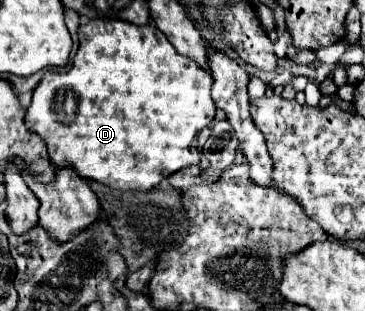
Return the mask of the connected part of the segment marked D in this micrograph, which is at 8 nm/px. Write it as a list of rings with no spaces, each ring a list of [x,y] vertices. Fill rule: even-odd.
[[[93,19],[87,25],[79,27],[79,51],[71,63],[71,67],[67,71],[47,71],[41,79],[41,83],[37,85],[37,89],[33,91],[33,101],[27,109],[27,125],[31,131],[39,133],[43,137],[43,141],[47,143],[49,149],[49,157],[53,161],[53,165],[63,167],[69,165],[73,167],[83,179],[93,179],[99,183],[105,183],[113,189],[121,189],[121,191],[129,191],[129,189],[141,189],[147,191],[155,185],[159,185],[161,179],[169,177],[171,173],[189,167],[189,165],[197,165],[199,163],[199,147],[197,147],[197,135],[201,133],[201,129],[205,129],[213,115],[215,115],[215,105],[211,99],[211,87],[213,87],[213,77],[207,69],[199,67],[195,61],[191,61],[189,57],[177,53],[177,49],[169,43],[169,39],[153,25],[133,25],[129,21],[121,21],[121,19]],[[67,91],[71,91],[77,99],[77,109],[75,113],[65,113],[63,105],[65,105],[65,95]],[[69,141],[81,141],[79,147],[65,147]]]

